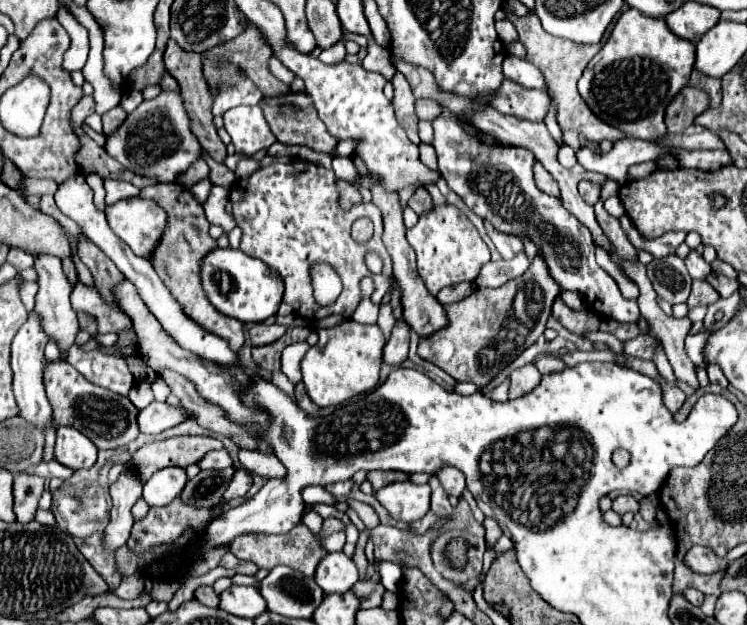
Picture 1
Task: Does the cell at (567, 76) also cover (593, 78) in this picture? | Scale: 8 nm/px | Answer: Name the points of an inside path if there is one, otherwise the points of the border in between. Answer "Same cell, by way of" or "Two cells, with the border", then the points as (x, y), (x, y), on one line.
Two cells, with the border (598, 51), (598, 54), (588, 63), (584, 74), (580, 77), (577, 84), (578, 91), (588, 106)

